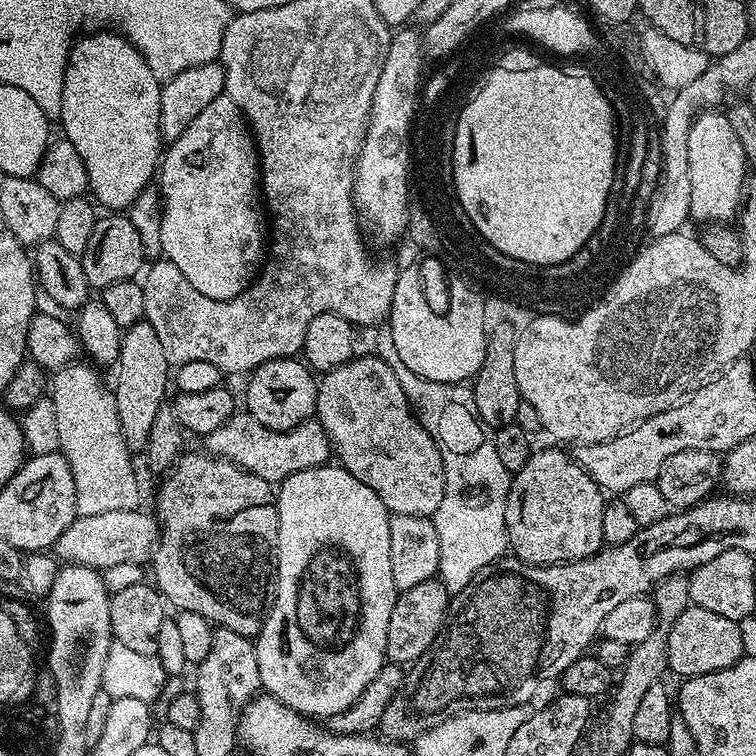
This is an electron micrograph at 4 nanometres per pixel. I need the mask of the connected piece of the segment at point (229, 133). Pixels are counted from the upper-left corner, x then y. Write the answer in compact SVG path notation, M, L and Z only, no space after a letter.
M227 94L214 98L214 102L182 130L182 138L167 145L158 168L158 187L164 197L161 253L174 262L174 266L186 274L186 282L190 282L198 294L206 294L206 298L229 300L245 292L256 279L266 256L266 212L262 207L256 141L244 113Z

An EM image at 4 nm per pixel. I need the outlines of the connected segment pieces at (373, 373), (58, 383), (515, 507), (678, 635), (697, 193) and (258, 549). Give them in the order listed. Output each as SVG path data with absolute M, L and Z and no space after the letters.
M375 354L357 355L342 366L323 373L316 386L315 419L326 430L335 455L340 455L339 463L358 482L366 482L392 514L414 514L431 518L442 502L444 492L444 467L442 454L434 438L420 423L417 413L408 403L408 396L398 382L398 374Z
M80 363L55 369L50 376L50 403L58 426L60 451L70 466L70 474L74 474L77 513L89 516L136 508L140 500L140 484L132 465L133 453L126 446L126 438L122 438L116 399L109 385L100 381L96 370L87 363Z
M560 446L533 451L532 457L512 477L510 494L506 498L506 526L510 552L527 564L567 564L569 560L584 560L605 547L602 534L602 510L606 493L582 470L575 455L563 452Z
M690 606L678 614L678 622L668 632L668 666L680 678L710 674L714 670L726 670L744 659L742 630L737 621L722 618L710 610Z
M705 110L697 115L690 126L688 152L693 186L690 194L691 219L701 220L704 226L735 221L746 195L750 160L723 111Z
M204 450L185 451L161 480L154 507L158 539L150 557L150 576L160 595L173 609L202 614L213 625L234 630L234 634L259 636L276 597L278 510L273 485Z

